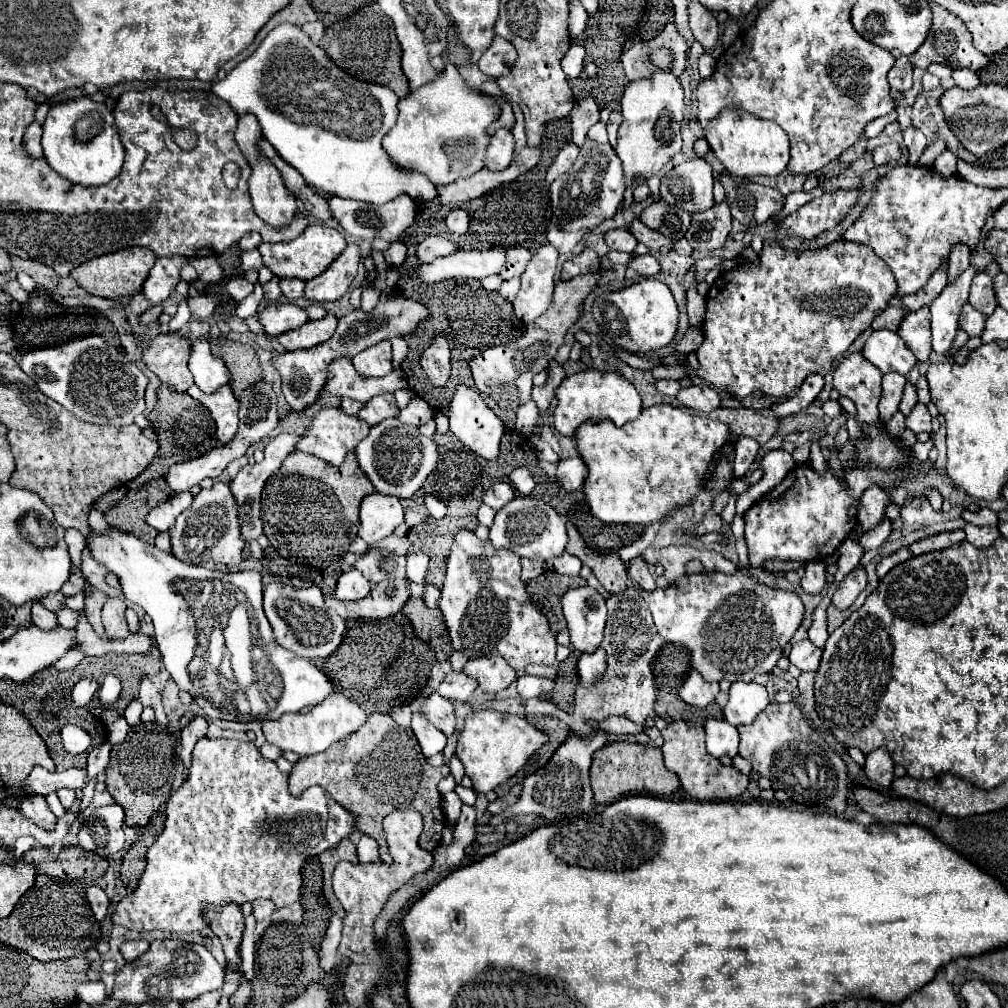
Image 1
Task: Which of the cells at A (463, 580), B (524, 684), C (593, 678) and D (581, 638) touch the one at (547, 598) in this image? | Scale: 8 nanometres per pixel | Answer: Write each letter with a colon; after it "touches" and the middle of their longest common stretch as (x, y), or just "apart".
A: touches (540, 608)
B: apart
C: apart
D: touches (561, 603)

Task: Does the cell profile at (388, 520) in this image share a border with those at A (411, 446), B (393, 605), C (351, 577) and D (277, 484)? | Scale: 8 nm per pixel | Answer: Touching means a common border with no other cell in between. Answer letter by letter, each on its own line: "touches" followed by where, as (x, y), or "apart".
A: touches (395, 496)
B: apart
C: apart
D: touches (359, 511)

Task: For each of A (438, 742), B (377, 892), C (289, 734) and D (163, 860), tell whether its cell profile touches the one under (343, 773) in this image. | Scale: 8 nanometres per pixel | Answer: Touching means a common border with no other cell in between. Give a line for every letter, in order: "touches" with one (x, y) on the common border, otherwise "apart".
A: touches (418, 743)
B: touches (419, 836)
C: touches (337, 740)
D: touches (328, 794)

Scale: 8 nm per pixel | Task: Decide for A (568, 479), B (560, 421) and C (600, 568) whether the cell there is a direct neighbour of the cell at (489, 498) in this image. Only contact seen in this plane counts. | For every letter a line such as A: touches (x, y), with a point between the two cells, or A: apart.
A: apart
B: apart
C: apart

